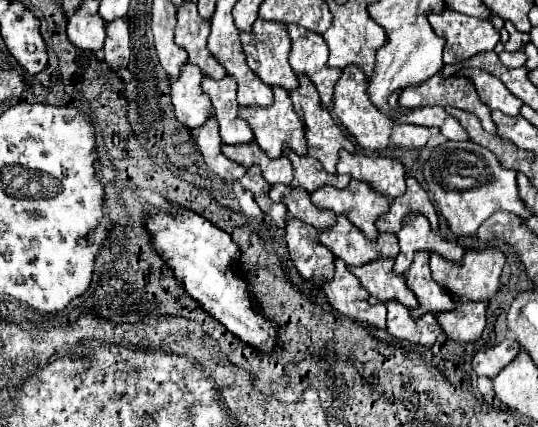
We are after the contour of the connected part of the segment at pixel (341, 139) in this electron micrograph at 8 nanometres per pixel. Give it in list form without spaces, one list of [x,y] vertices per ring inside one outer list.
[[[300,76],[298,82],[300,82],[298,90],[294,90],[290,94],[290,98],[294,102],[294,108],[300,110],[300,118],[304,122],[306,142],[308,142],[308,154],[312,158],[316,158],[326,172],[336,174],[336,164],[338,164],[338,158],[340,158],[340,150],[354,152],[354,144],[344,136],[344,132],[338,128],[338,124],[334,124],[334,120],[328,114],[328,110],[320,108],[320,98],[318,98],[318,92],[316,92],[316,86],[308,80],[308,76]]]

